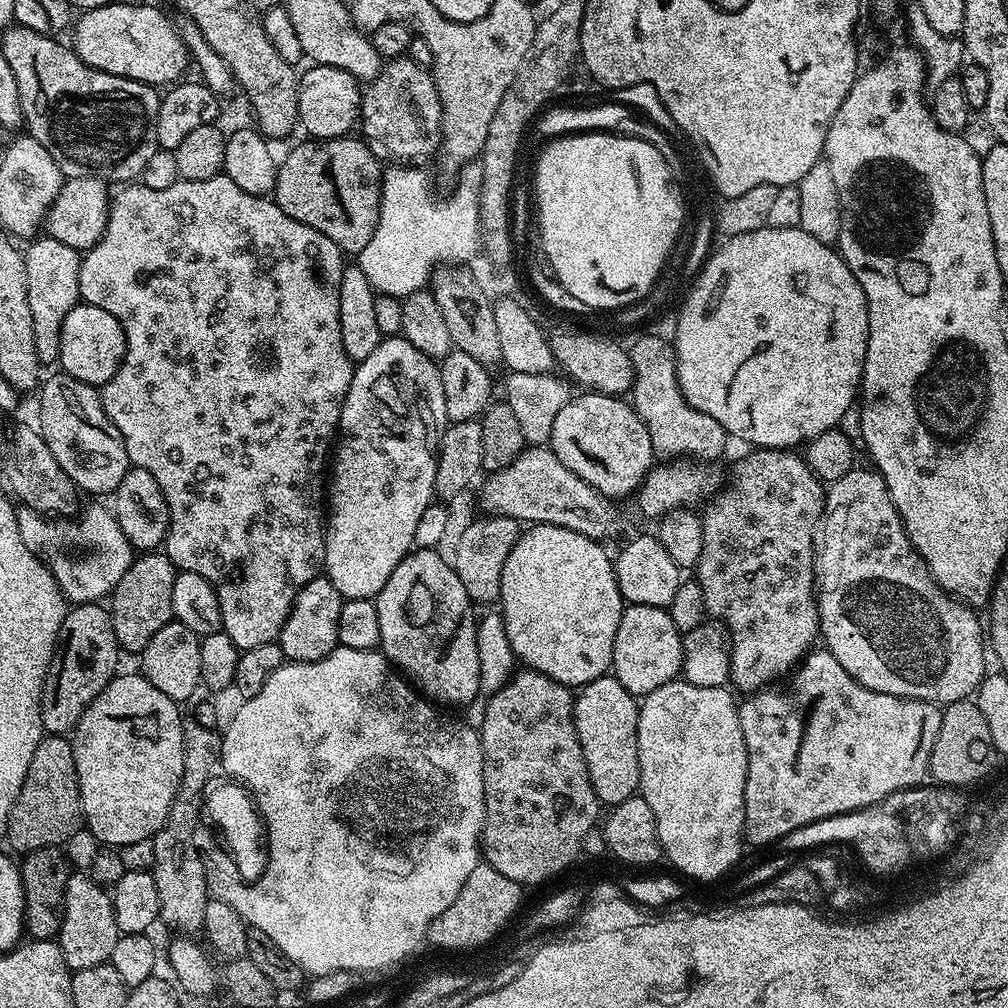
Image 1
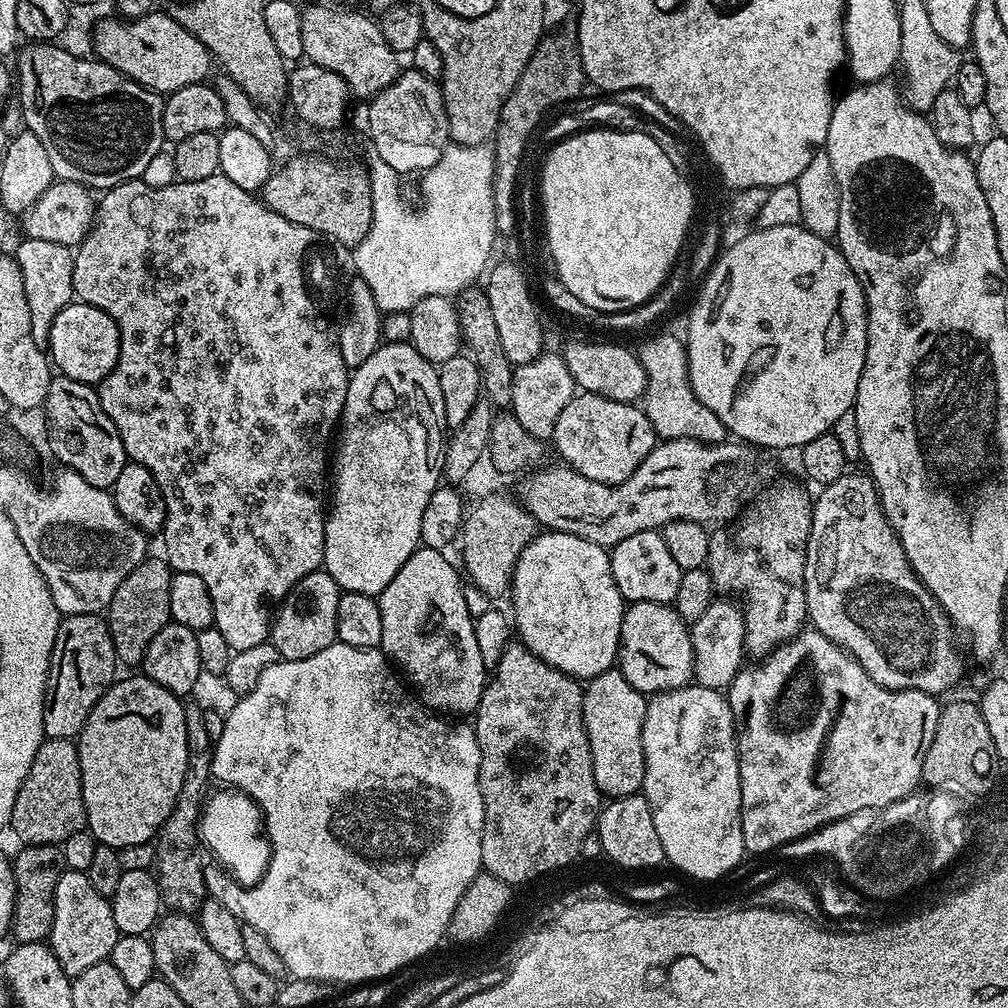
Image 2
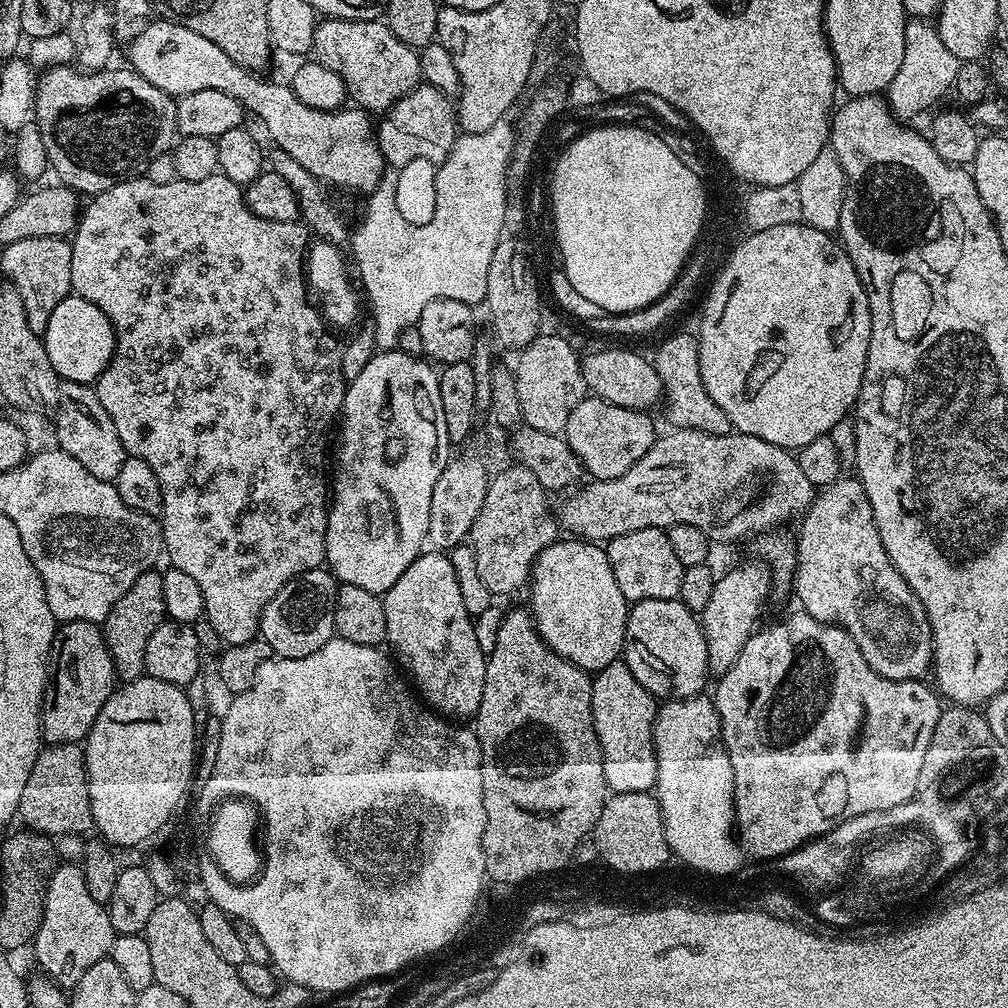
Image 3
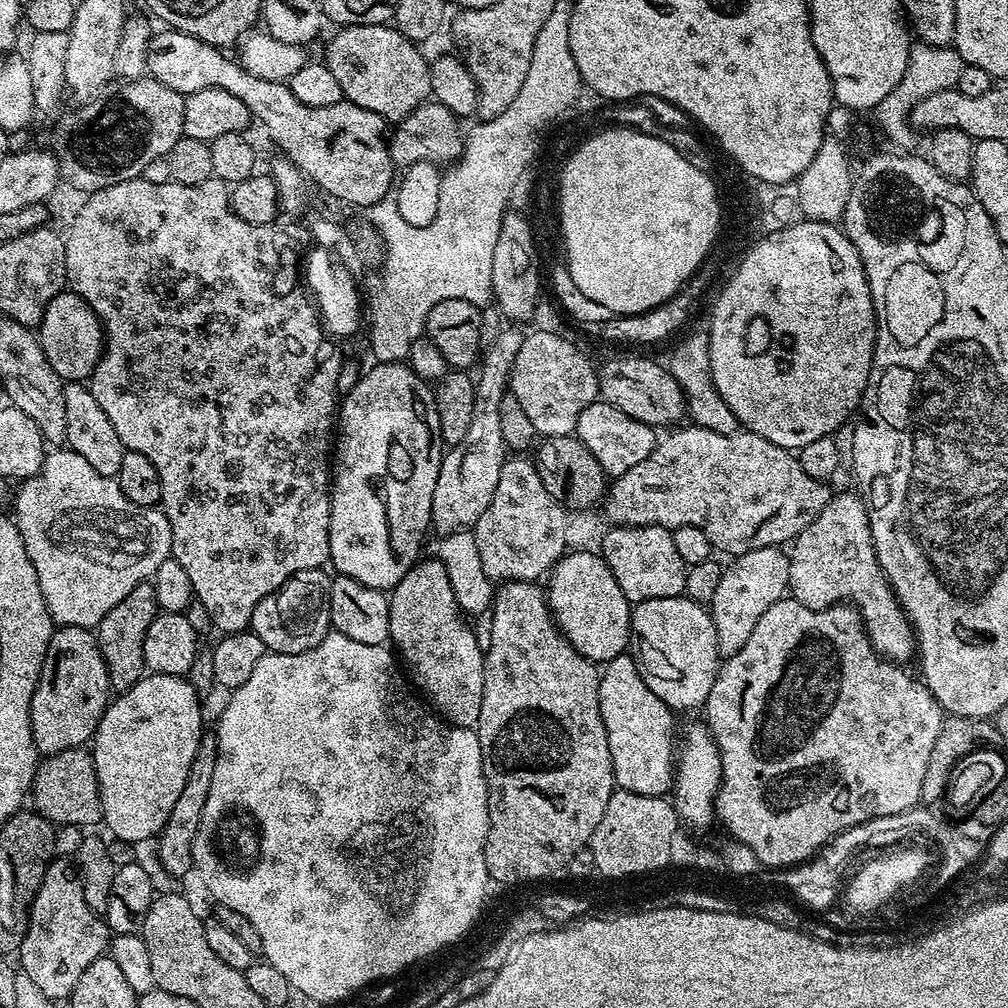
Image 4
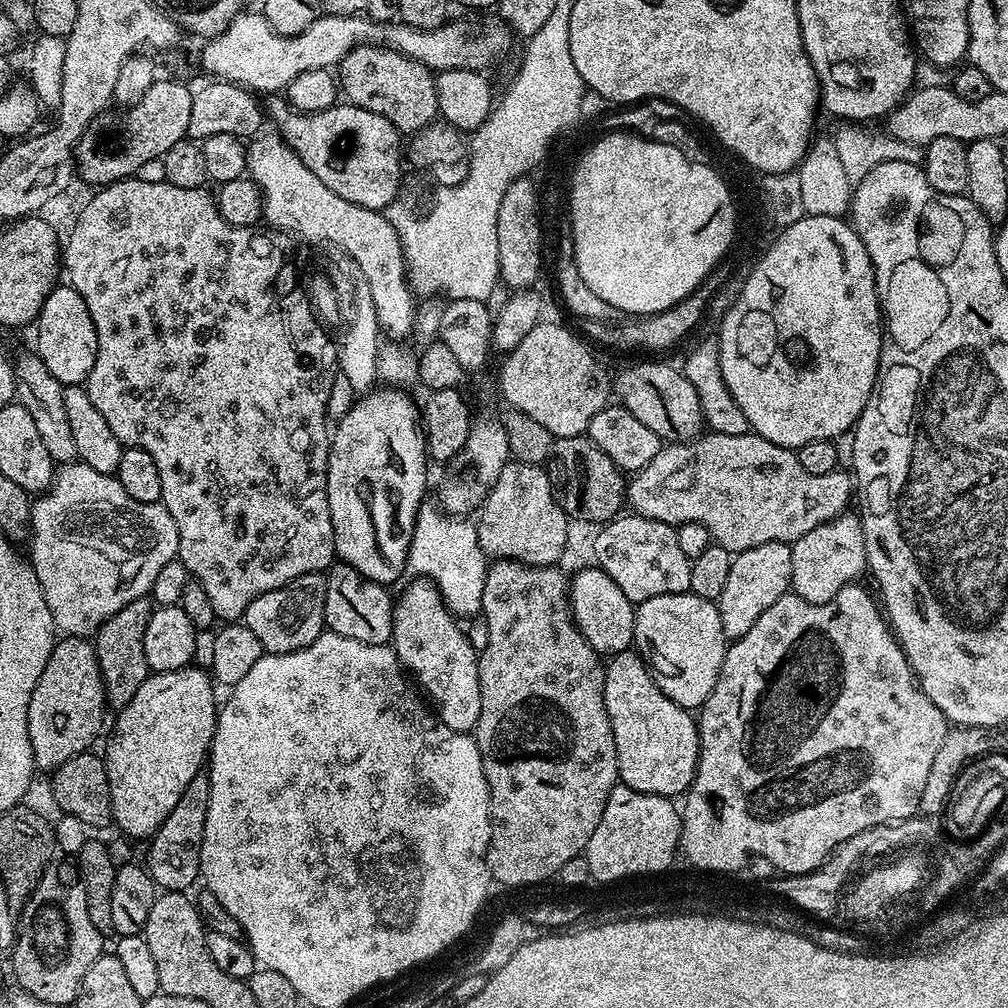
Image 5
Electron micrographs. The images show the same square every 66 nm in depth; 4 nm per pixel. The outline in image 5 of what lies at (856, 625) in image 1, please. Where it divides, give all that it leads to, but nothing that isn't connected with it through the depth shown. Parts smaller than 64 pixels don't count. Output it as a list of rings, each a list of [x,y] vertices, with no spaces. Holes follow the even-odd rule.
[[[845,514],[836,516],[830,522],[822,526],[814,526],[810,534],[802,534],[802,538],[793,540],[792,546],[792,587],[791,591],[797,596],[801,596],[806,602],[821,604],[830,602],[838,590],[842,590],[845,584],[859,581],[860,575],[865,575],[868,559],[866,558],[866,542],[862,534],[859,515]]]

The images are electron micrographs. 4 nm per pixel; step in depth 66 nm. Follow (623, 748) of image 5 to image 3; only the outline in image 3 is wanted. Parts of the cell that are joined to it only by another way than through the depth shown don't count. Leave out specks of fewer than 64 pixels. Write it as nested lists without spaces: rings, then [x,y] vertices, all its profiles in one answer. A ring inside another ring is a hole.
[[[623,659],[592,676],[592,713],[594,728],[602,750],[602,770],[613,793],[652,792],[656,787],[658,762],[656,761],[657,697],[651,696],[634,678]]]

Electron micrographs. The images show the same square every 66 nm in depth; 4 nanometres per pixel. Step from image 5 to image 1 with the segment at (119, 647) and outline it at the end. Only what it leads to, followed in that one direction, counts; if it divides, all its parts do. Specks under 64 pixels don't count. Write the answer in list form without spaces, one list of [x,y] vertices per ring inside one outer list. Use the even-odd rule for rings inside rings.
[[[153,550],[140,552],[133,559],[130,570],[122,574],[122,582],[118,582],[110,597],[110,611],[116,641],[125,653],[143,652],[146,642],[150,642],[150,638],[154,638],[162,626],[173,623],[174,578],[177,571],[167,552]]]

